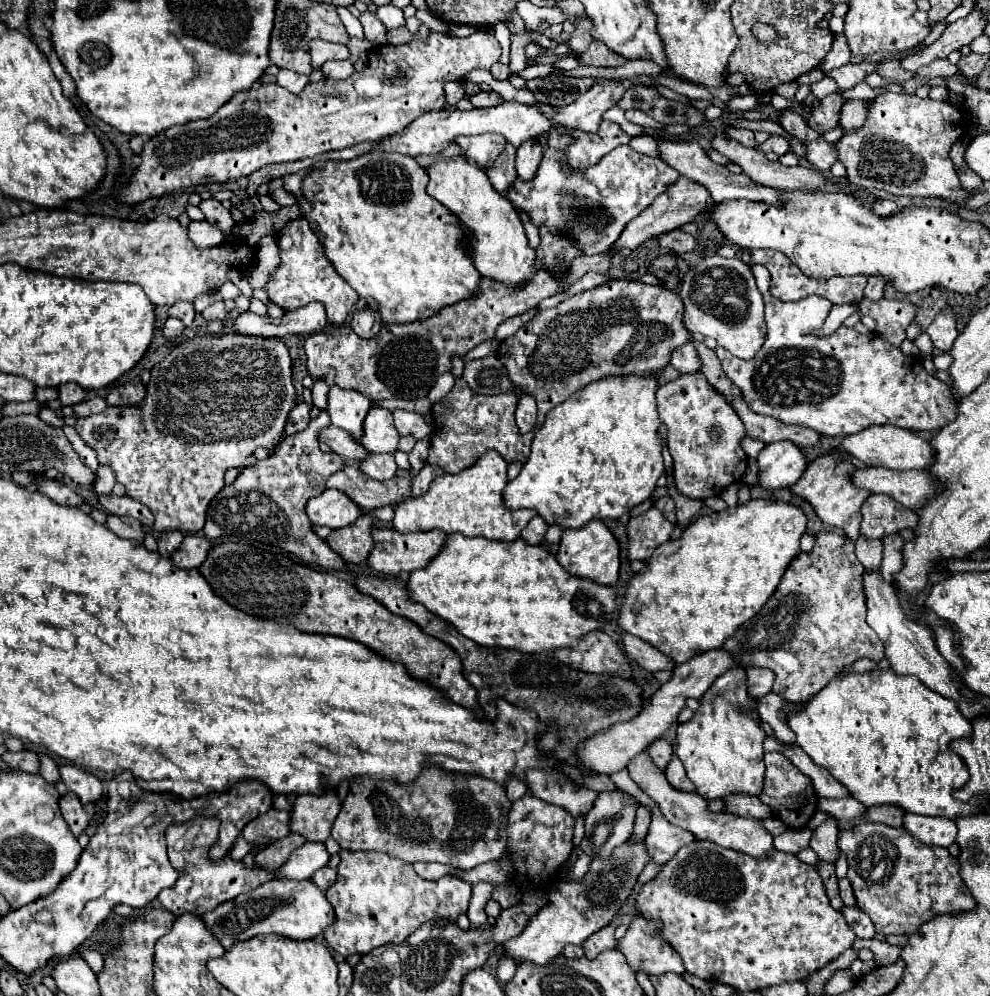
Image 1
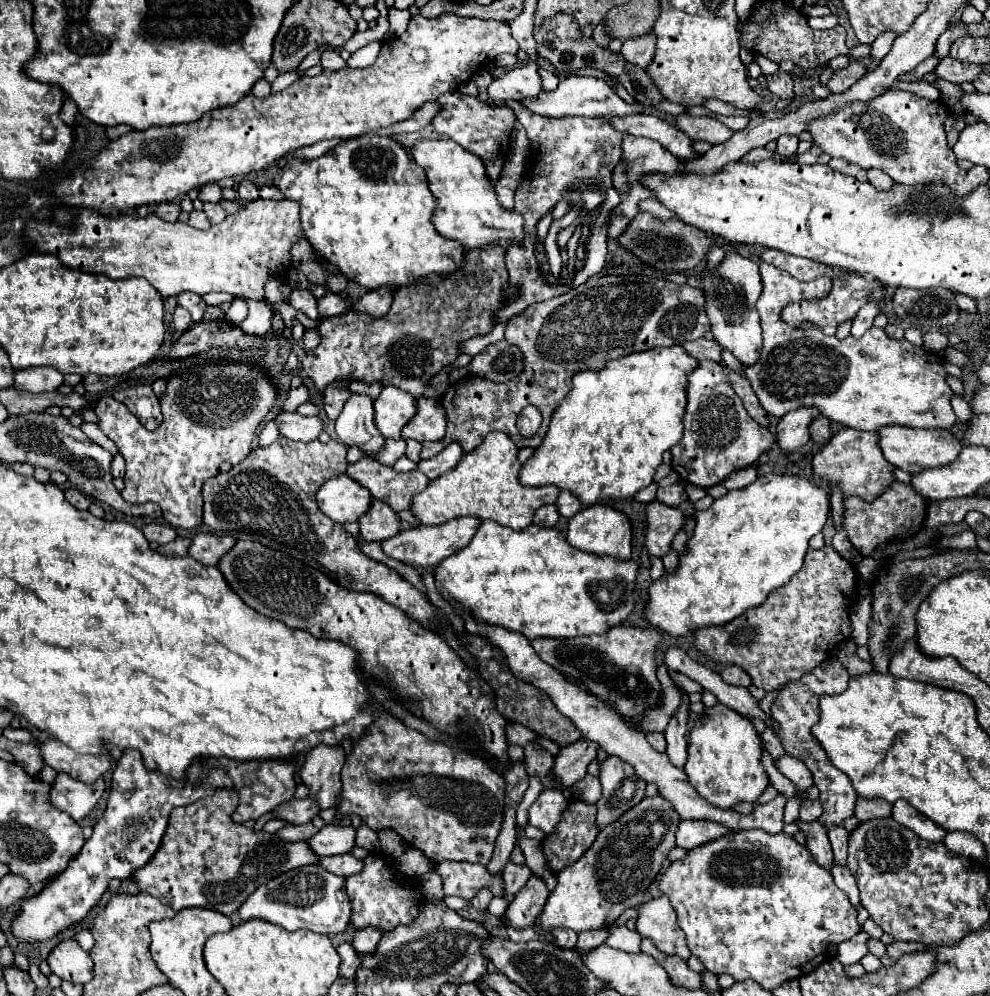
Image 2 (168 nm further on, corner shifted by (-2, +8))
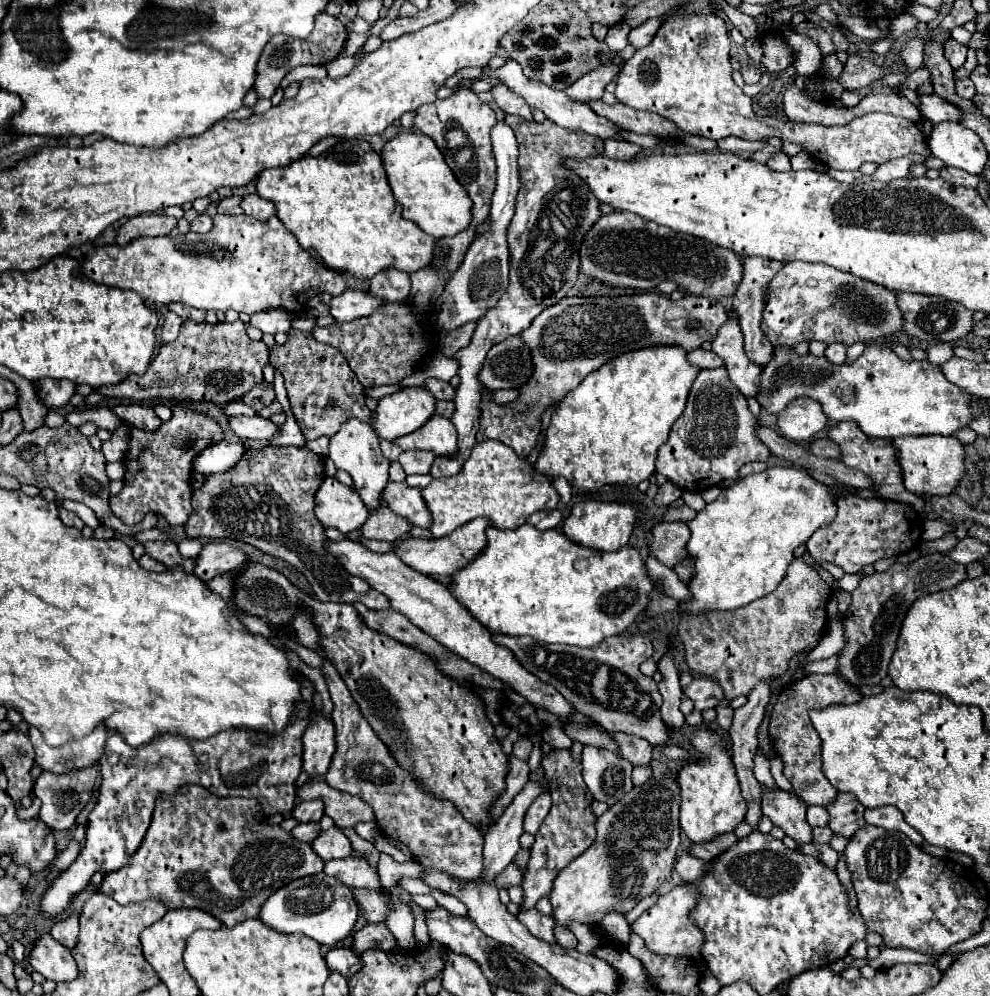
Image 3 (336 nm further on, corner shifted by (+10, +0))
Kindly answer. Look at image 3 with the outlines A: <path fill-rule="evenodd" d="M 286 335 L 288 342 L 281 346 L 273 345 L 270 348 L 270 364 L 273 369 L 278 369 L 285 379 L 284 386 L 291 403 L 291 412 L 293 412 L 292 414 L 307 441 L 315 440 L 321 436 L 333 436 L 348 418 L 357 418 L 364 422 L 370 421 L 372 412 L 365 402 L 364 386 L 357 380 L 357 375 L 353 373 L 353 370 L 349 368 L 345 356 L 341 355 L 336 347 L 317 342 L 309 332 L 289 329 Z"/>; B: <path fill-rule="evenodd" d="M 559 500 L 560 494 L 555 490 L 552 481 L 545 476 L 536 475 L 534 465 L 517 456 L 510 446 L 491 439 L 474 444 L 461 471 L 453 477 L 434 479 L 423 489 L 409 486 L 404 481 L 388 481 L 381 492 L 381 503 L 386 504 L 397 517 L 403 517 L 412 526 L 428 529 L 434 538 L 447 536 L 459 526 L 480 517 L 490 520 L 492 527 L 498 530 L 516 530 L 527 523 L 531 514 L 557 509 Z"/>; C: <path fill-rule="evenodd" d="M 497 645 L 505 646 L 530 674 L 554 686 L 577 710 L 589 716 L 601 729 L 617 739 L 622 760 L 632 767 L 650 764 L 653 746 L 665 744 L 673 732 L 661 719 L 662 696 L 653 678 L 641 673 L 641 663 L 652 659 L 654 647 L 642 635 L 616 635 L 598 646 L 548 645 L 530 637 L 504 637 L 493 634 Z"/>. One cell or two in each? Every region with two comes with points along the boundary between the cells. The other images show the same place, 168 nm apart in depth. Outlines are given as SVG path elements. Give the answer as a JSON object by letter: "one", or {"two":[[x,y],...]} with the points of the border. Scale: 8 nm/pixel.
{"A":"one","B":{"two":[[421,488],[420,496],[425,509],[429,513],[430,522],[428,528]]},"C":{"two":[[612,734],[622,732],[636,735],[642,737],[651,747]]}}

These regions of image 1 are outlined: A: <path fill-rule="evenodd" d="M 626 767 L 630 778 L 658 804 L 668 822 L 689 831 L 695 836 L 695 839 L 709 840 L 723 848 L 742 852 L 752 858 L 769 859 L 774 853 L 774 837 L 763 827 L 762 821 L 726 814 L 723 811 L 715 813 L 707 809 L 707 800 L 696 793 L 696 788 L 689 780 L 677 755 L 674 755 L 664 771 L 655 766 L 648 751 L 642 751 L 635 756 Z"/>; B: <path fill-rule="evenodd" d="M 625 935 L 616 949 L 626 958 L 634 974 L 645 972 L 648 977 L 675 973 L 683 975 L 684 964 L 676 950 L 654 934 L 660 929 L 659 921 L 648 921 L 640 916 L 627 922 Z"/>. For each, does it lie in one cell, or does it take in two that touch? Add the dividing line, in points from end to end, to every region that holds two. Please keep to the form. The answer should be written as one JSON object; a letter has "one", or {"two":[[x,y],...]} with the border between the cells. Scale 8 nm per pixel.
{"A":{"two":[[664,771],[664,777],[675,789],[695,793]]},"B":"one"}

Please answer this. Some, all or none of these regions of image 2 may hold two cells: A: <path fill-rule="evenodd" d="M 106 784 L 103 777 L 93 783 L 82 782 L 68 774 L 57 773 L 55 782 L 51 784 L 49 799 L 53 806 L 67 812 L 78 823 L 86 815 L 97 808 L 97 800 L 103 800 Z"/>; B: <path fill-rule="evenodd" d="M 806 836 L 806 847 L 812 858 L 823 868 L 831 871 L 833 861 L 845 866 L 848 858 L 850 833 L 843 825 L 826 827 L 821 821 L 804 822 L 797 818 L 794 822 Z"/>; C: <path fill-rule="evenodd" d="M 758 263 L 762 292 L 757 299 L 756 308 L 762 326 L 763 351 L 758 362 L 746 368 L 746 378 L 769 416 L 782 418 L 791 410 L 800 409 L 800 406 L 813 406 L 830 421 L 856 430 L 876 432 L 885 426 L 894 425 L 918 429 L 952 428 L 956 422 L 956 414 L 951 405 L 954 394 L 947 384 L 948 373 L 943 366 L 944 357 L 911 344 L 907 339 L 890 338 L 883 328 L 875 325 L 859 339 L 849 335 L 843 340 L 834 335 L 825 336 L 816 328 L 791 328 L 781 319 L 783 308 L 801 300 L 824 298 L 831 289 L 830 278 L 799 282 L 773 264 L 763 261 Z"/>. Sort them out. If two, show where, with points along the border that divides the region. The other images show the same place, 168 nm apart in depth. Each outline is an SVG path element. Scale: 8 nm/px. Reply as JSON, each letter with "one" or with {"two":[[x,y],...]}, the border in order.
{"A":"one","B":{"two":[[826,827],[826,834],[834,860]]},"C":"one"}

